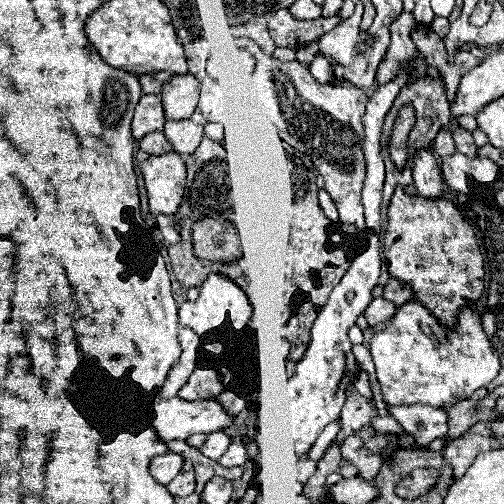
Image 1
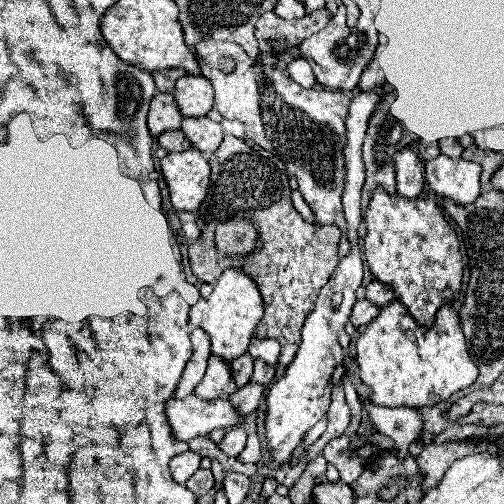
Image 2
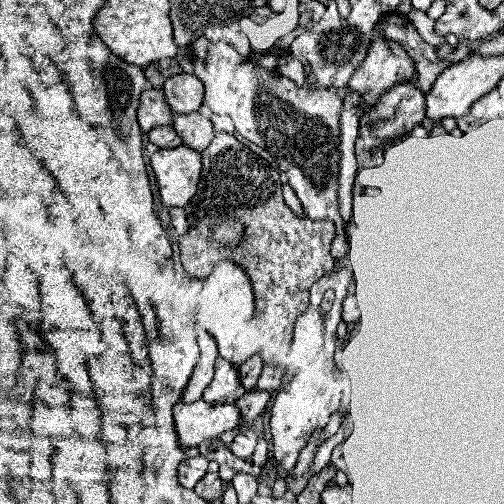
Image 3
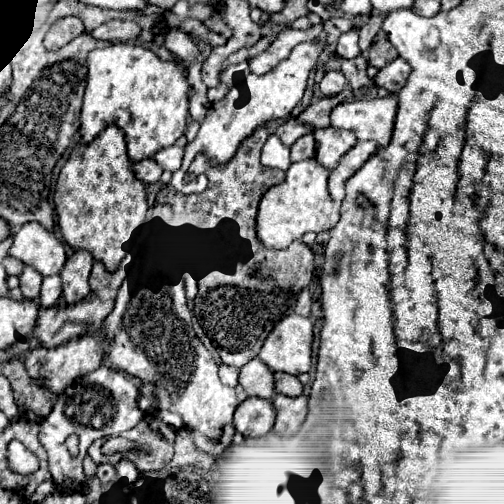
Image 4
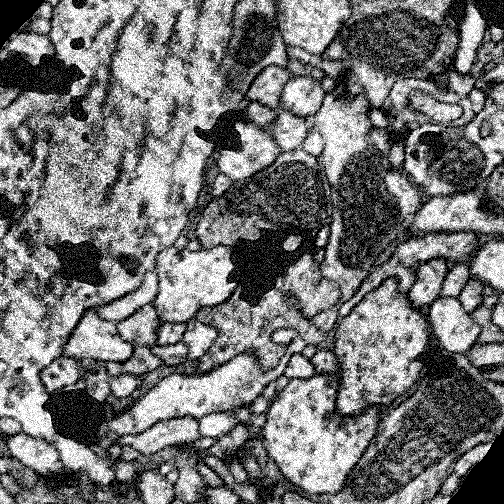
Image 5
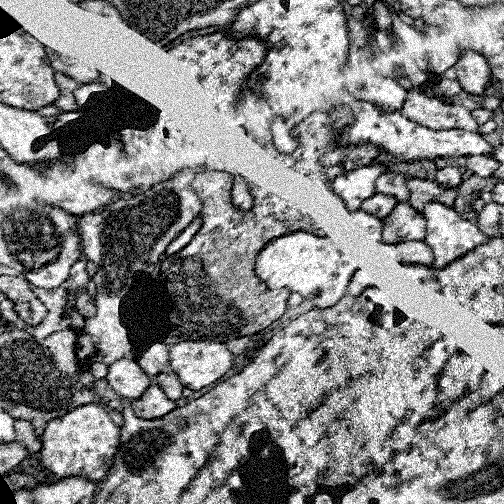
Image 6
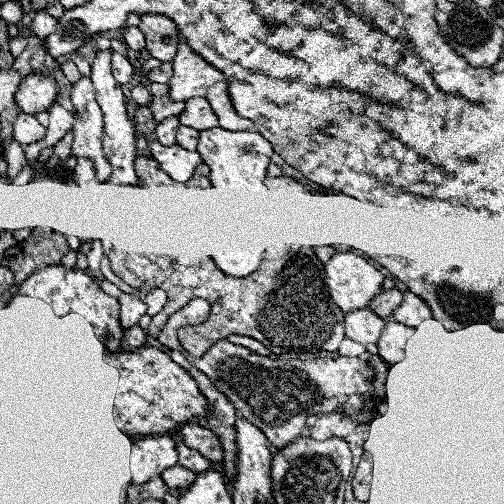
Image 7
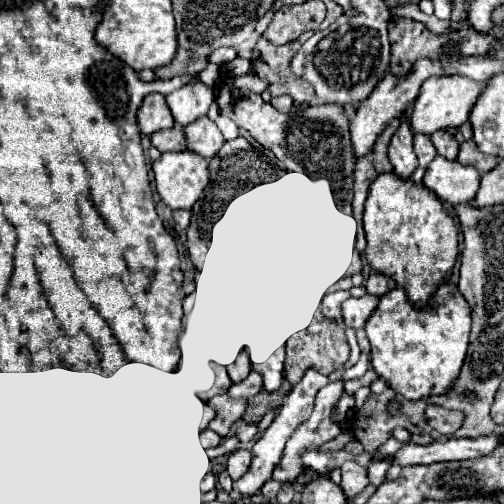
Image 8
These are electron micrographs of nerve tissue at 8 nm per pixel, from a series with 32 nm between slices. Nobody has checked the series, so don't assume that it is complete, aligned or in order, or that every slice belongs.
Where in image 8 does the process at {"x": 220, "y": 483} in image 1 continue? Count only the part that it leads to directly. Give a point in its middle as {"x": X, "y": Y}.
{"x": 239, "y": 461}

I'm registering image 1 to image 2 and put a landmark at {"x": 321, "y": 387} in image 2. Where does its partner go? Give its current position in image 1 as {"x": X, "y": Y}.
{"x": 334, "y": 385}

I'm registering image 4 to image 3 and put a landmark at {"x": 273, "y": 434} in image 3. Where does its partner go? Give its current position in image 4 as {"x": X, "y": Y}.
{"x": 304, "y": 81}

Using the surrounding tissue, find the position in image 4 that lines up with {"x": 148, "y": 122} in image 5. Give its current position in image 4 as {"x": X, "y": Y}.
{"x": 393, "y": 341}

